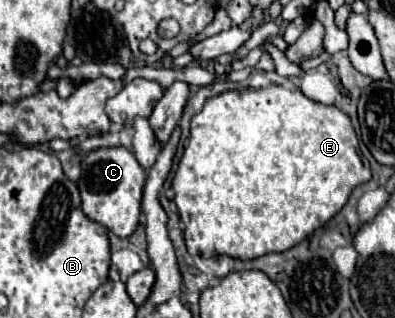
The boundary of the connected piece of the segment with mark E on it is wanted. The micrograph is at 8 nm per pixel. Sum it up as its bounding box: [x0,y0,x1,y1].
[173,70,371,259]

